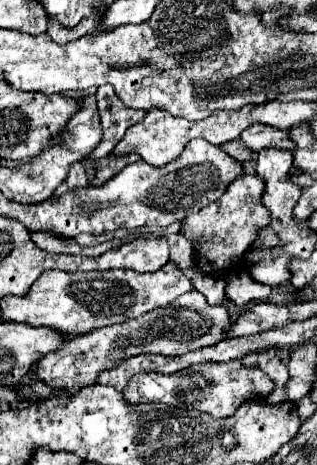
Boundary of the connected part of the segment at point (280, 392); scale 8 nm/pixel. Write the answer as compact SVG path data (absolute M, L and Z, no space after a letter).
M268 348L268 350L260 350L254 354L248 354L242 358L242 364L246 366L260 366L274 382L276 382L276 390L274 394L270 394L268 398L260 400L260 402L268 402L268 404L280 404L284 402L284 384L288 380L288 362L290 362L290 352L286 348Z

